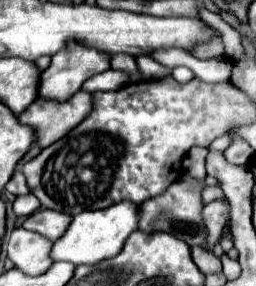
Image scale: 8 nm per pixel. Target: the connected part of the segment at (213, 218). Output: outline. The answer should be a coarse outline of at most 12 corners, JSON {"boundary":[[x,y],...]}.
{"boundary":[[227,200],[203,206],[207,252],[219,242],[227,218]]}

